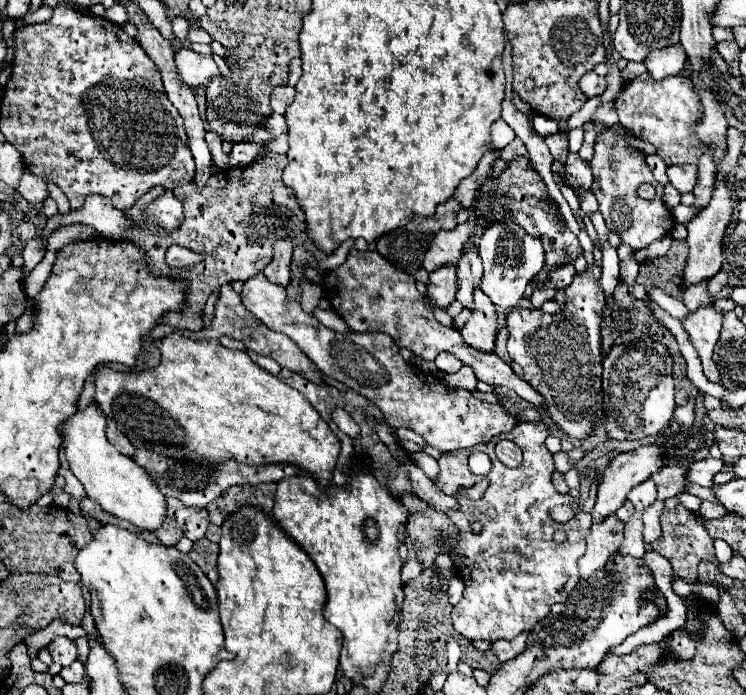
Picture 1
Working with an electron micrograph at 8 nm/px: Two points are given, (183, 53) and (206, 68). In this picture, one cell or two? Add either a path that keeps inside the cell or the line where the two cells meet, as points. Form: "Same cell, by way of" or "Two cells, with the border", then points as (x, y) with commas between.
Same cell, by way of (205, 68)

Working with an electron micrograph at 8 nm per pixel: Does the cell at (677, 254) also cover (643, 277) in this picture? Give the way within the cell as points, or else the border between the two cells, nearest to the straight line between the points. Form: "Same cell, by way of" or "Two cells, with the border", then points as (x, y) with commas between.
Same cell, by way of (667, 274)

